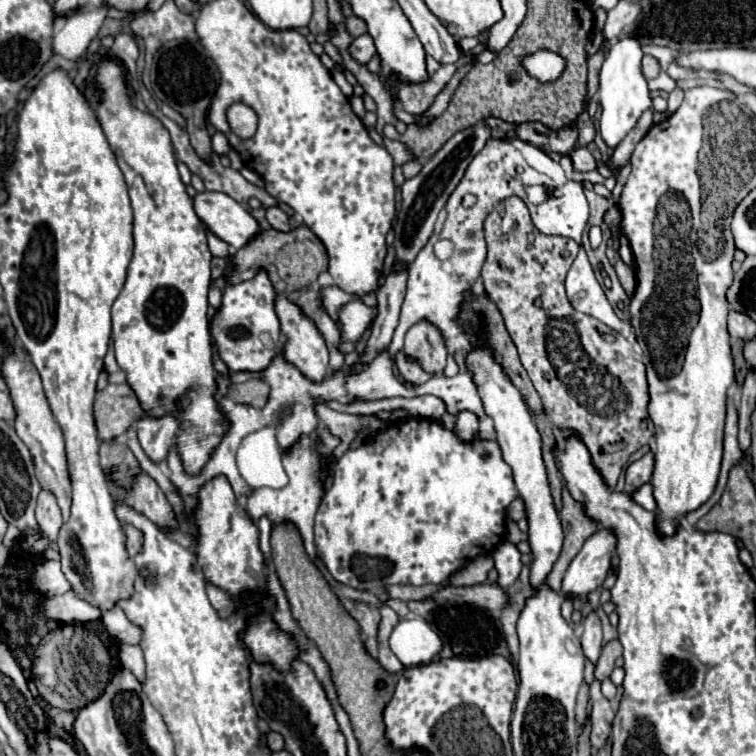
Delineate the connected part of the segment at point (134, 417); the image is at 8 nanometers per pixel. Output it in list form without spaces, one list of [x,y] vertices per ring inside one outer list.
[[[127,382],[109,384],[105,390],[97,392],[95,422],[99,440],[111,442],[113,438],[123,436],[143,416],[147,414]]]

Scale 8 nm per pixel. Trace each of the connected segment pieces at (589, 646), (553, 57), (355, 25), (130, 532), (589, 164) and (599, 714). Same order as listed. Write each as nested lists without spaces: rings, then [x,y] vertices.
[[[591,612],[583,620],[581,646],[583,646],[583,652],[585,652],[587,660],[591,660],[593,664],[597,664],[597,660],[601,656],[601,648],[603,648],[603,632],[601,632],[601,622],[599,622],[599,618],[597,618],[595,612]]]
[[[541,50],[541,52],[535,52],[533,56],[527,56],[523,60],[523,66],[525,70],[535,76],[537,80],[541,82],[551,82],[555,78],[561,76],[563,68],[565,68],[565,62],[561,60],[561,56],[557,56],[555,52],[549,52],[549,50]]]
[[[353,16],[353,18],[347,18],[347,30],[349,30],[349,34],[353,34],[353,36],[361,36],[361,34],[365,34],[367,32],[367,24],[359,18],[359,16]]]
[[[127,526],[125,534],[127,534],[127,550],[129,550],[129,556],[133,558],[143,548],[143,534],[137,528],[133,528],[133,526]]]
[[[575,148],[573,152],[569,152],[569,156],[571,156],[575,172],[591,172],[597,166],[595,158],[591,156],[591,152],[587,148]]]
[[[599,680],[591,682],[591,702],[593,702],[593,708],[591,708],[591,714],[589,714],[591,744],[595,748],[601,748],[605,744],[605,740],[609,738],[609,734],[611,734],[611,722],[613,722],[615,712],[611,708],[611,702],[601,694]]]

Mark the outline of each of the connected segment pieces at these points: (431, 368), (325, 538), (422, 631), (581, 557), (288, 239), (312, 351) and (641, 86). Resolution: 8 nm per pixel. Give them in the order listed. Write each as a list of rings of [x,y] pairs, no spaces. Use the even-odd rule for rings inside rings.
[[[421,320],[415,326],[411,326],[405,338],[403,352],[411,356],[425,372],[443,374],[447,348],[445,348],[441,332],[427,320]]]
[[[409,418],[401,424],[393,424],[387,430],[379,432],[373,440],[365,442],[357,450],[347,450],[337,460],[335,472],[333,472],[333,484],[325,492],[323,502],[321,502],[321,506],[317,510],[317,516],[315,516],[315,544],[317,544],[321,560],[325,562],[327,570],[331,572],[331,576],[335,580],[339,580],[341,584],[347,584],[351,588],[375,590],[379,586],[391,586],[391,584],[415,584],[415,586],[441,584],[455,570],[459,570],[469,560],[479,556],[483,552],[481,546],[487,546],[487,554],[491,554],[495,550],[495,546],[505,540],[505,514],[507,514],[507,506],[515,498],[517,498],[517,488],[513,484],[513,472],[509,472],[509,464],[505,464],[497,440],[463,442],[457,434],[443,428],[437,420]],[[485,452],[489,454],[489,458],[483,458]]]
[[[423,618],[399,620],[389,638],[389,644],[405,668],[429,664],[441,650],[439,634]]]
[[[601,526],[595,534],[591,534],[563,578],[563,592],[587,596],[591,590],[603,584],[615,546],[617,538],[611,528]]]
[[[301,226],[287,234],[269,228],[269,230],[261,230],[257,236],[253,236],[243,248],[239,248],[231,256],[223,278],[227,284],[239,284],[243,280],[253,278],[257,274],[257,268],[261,266],[267,268],[269,280],[275,286],[275,290],[279,294],[289,294],[289,292],[301,290],[317,282],[317,276],[327,270],[327,252],[325,252],[323,242],[307,226]],[[279,278],[285,284],[279,284]]]
[[[277,296],[277,316],[283,334],[287,336],[283,354],[295,364],[307,378],[321,382],[329,374],[329,356],[325,340],[317,326],[297,312],[295,304],[289,304],[285,296]]]
[[[627,36],[627,38],[615,40],[611,44],[611,48],[605,56],[605,62],[601,66],[601,72],[599,72],[599,100],[603,106],[601,134],[609,146],[617,146],[627,136],[627,132],[635,126],[639,116],[647,108],[651,108],[647,80],[641,72],[641,58],[643,58],[641,42],[633,36]]]

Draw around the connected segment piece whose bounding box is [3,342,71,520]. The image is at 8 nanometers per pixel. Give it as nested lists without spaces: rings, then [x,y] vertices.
[[[15,342],[15,354],[3,354],[3,378],[9,384],[13,406],[17,412],[15,430],[19,438],[27,444],[35,458],[35,476],[39,484],[45,490],[51,490],[59,502],[59,508],[63,512],[63,520],[69,518],[69,472],[67,472],[67,460],[65,460],[65,442],[61,436],[61,428],[57,428],[57,420],[53,420],[53,414],[49,412],[49,402],[45,400],[45,392],[41,386],[41,378],[37,376],[33,364],[27,360],[27,354],[23,348],[19,348]]]

